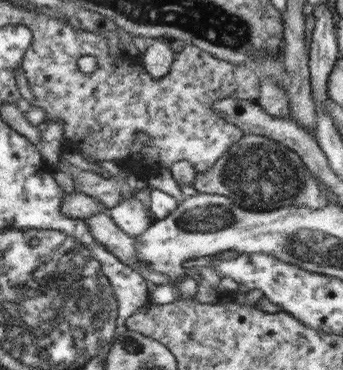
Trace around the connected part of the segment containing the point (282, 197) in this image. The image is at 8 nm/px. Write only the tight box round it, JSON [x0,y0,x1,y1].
[192,134,326,211]

